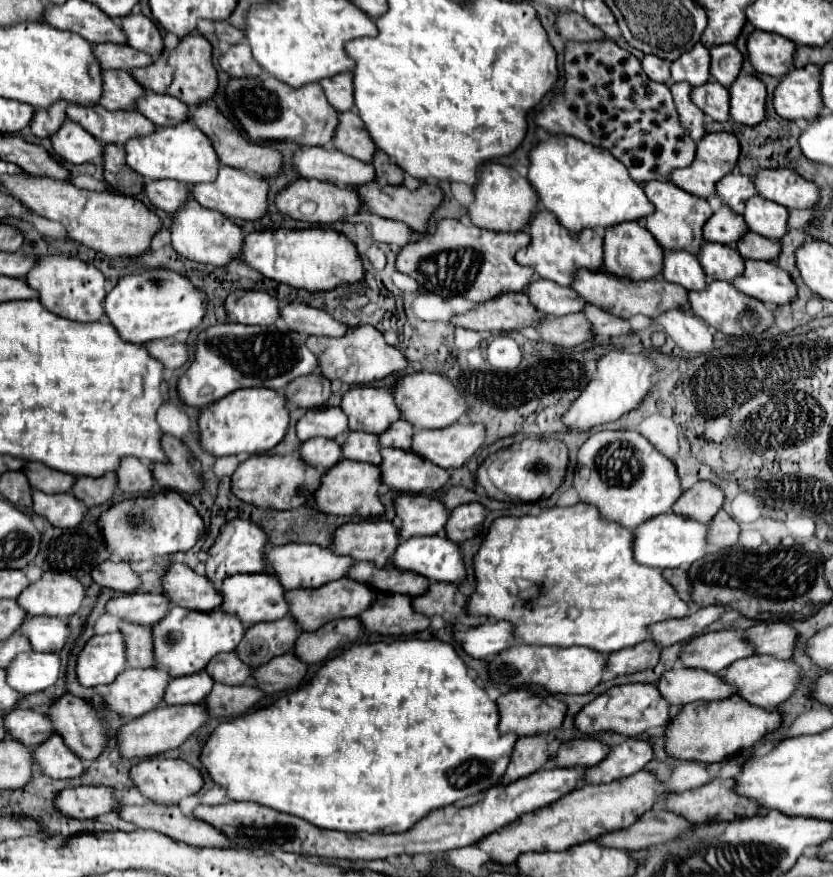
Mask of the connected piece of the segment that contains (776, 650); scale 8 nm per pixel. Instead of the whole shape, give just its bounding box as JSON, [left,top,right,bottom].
[743,623,797,659]

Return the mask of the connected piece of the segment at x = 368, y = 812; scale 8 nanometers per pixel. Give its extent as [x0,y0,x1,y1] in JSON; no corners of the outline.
[199,639,517,833]

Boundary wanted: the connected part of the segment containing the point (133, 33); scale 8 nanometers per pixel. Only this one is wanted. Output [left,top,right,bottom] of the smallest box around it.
[121,11,165,59]

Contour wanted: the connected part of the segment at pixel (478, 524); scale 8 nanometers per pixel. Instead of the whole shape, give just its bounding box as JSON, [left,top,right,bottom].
[445,503,483,543]

